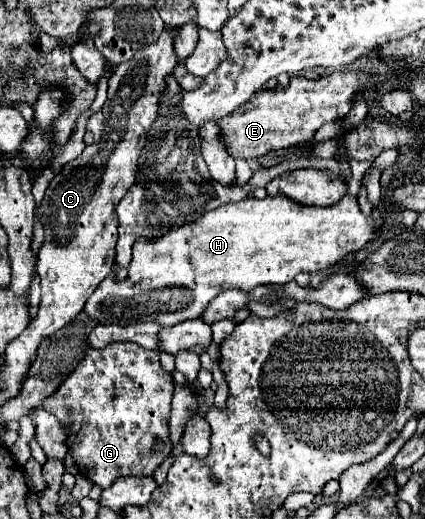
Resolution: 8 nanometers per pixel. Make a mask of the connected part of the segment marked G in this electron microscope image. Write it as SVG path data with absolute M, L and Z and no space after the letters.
M118 341L102 349L88 347L78 367L42 403L66 433L68 451L78 473L100 489L124 475L152 475L170 455L168 415L174 381L162 369L158 353Z

